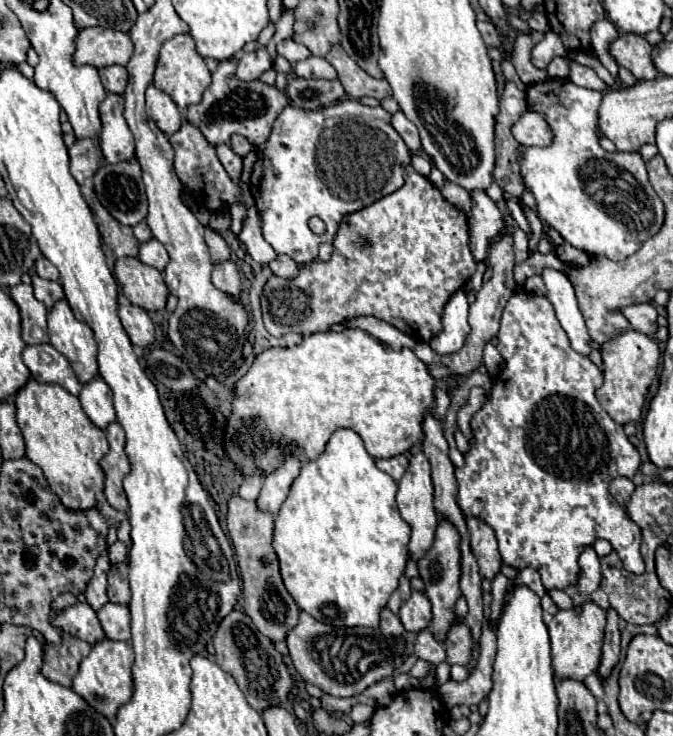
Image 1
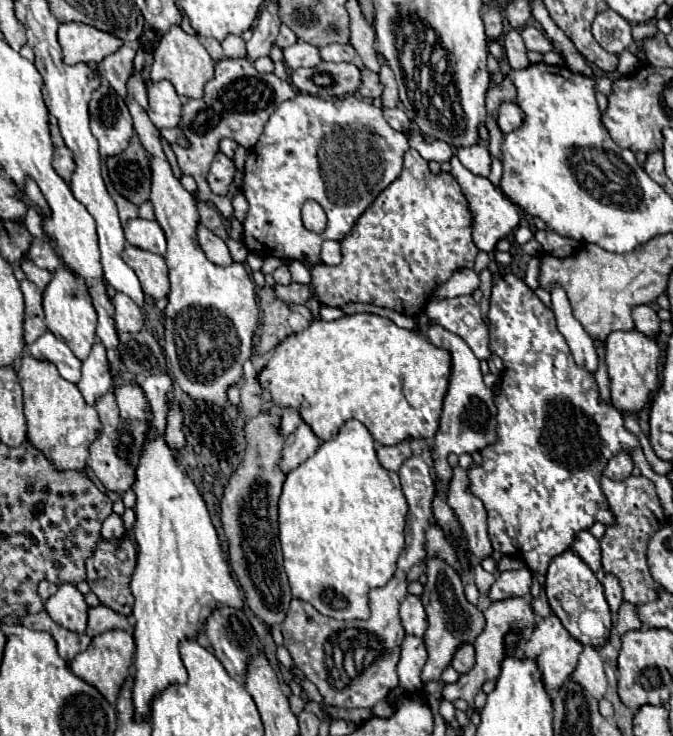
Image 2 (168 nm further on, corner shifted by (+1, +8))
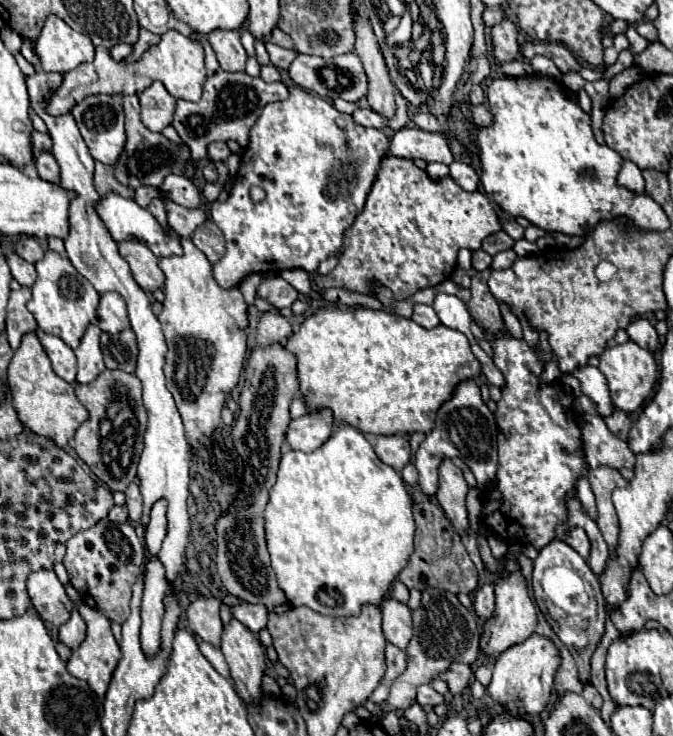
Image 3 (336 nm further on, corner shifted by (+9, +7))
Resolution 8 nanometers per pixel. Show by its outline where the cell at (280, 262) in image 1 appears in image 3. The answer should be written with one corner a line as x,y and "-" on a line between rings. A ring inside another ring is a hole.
272,277
272,279
264,279
256,291
260,297
268,299
270,303
274,303
278,309
282,307
292,307
292,303
298,299
298,291
284,281
282,277

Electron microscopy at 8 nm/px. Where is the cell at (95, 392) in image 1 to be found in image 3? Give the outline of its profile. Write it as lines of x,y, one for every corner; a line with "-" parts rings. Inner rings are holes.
90,325
80,341
80,347
76,349
78,357
78,385
92,383
104,369
104,357
100,351
100,329
96,325

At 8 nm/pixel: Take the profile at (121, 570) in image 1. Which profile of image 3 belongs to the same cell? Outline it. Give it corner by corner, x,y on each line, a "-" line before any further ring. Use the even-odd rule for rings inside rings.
102,519
94,527
76,533
66,543
66,557
62,563
70,575
70,583
80,593
84,603
122,625
130,615
132,585
142,573
142,561
144,541
136,535
134,527

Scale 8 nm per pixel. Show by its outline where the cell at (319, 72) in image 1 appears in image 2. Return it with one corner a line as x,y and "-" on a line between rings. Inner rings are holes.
298,40
296,44
284,48
284,62
292,70
296,70
296,68
312,68
312,66
316,66
320,62
318,48

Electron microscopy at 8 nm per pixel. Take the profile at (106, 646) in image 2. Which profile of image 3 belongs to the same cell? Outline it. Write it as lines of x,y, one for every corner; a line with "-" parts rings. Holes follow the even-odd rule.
80,605
80,607
78,607
78,613
84,617
84,621
86,621
86,625
88,625
88,631
86,631
86,639
84,639
82,645
72,653
72,657
68,659
66,665
68,665
68,671
70,671
74,677
78,677
78,679
82,679
82,681
86,681
86,683
90,685
90,689
98,695
98,699
104,699
106,689
108,689
108,683
110,683
110,679
112,679
112,673
114,673
114,669
116,669
116,663
118,663
122,651
120,651
120,647
118,647
118,643
116,643
112,631
110,631
108,619
106,619
100,611
92,609
92,607
88,607
88,605

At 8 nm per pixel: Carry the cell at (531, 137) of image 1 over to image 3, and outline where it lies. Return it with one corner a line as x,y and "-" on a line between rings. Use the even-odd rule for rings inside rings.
486,105
472,107
472,113
474,113
474,123
478,127
490,127
490,123
494,123
494,115
490,115
490,109

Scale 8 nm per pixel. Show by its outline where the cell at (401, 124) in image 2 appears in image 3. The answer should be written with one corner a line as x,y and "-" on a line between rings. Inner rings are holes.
360,107
358,111
352,113
354,121
364,125
364,127
376,127
376,129
386,129
388,127
388,119
384,115
378,115
376,111
372,111
370,107

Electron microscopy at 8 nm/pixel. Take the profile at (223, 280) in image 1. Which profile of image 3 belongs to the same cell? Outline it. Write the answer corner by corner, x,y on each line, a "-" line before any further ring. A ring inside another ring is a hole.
168,201
166,207
168,207
168,223
180,237
192,237
196,227
206,221
206,213
202,209
184,209
172,201

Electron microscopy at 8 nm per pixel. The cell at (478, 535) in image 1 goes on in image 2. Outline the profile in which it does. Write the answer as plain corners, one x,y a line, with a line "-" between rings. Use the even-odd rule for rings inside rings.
454,468
452,480
448,484
448,504
454,510
466,544
476,560
484,560
492,554
488,530
486,530
486,510
480,498
476,498
470,490
468,472
464,468

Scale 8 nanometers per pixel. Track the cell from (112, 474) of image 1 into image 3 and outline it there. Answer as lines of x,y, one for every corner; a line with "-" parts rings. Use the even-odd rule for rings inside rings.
106,369
94,383
78,385
76,397
88,409
90,417
74,435
74,451
90,471
108,485
110,491
126,491
136,477
142,439
146,433
146,407
142,403
142,383
136,375

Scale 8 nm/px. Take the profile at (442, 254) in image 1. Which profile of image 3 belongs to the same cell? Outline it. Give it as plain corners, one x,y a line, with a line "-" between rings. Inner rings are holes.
388,155
380,163
378,179
374,181
366,205
354,225
346,231
344,249
338,257
338,265
328,275
316,275
314,281
320,289
344,287
364,295
376,295
376,287
386,287
392,291
396,301
412,297
416,291
436,287
446,281
456,267
456,253
462,247
480,249
484,237
500,231
500,219
494,211
494,205
480,191
464,191
450,177
430,179
426,171
418,169
412,159
402,159

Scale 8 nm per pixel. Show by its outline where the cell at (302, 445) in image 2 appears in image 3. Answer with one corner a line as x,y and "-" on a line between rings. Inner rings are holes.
322,409
318,413
306,413
298,419
292,419
288,425
286,439
294,451
310,453
318,449
334,431
332,413

